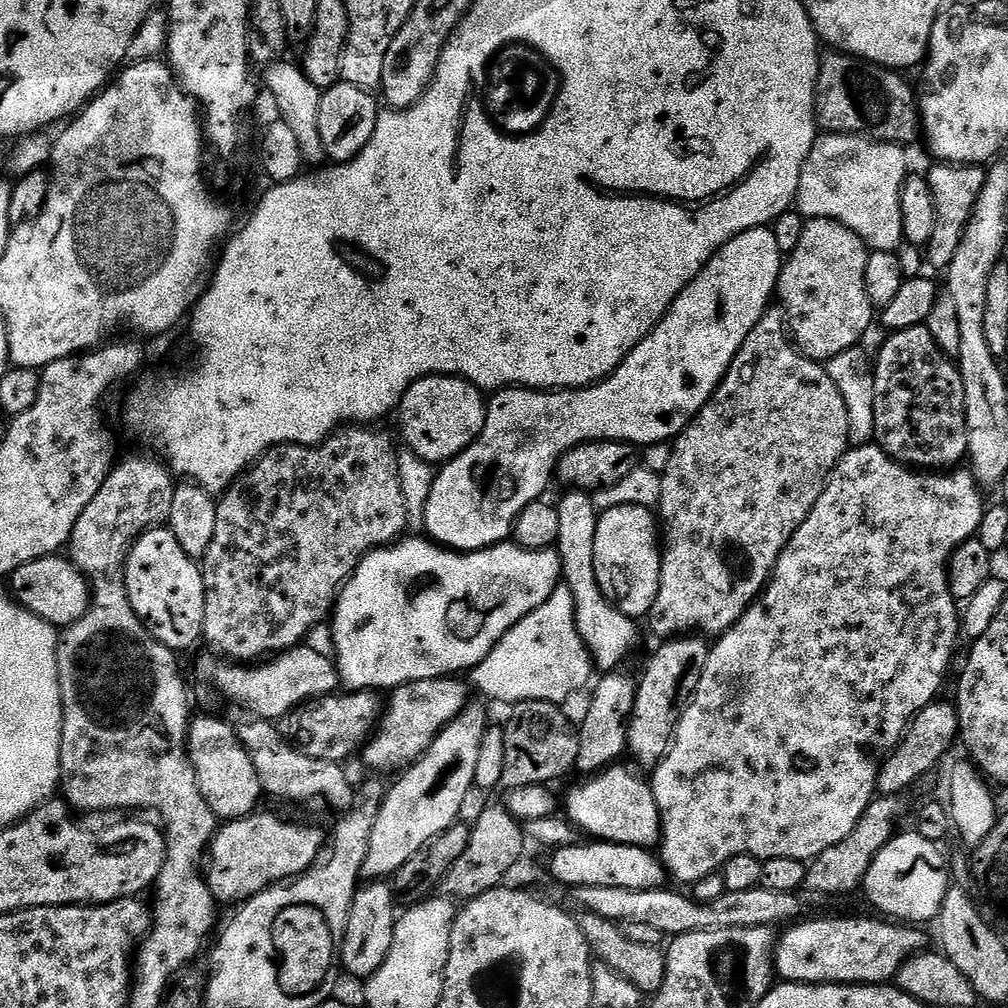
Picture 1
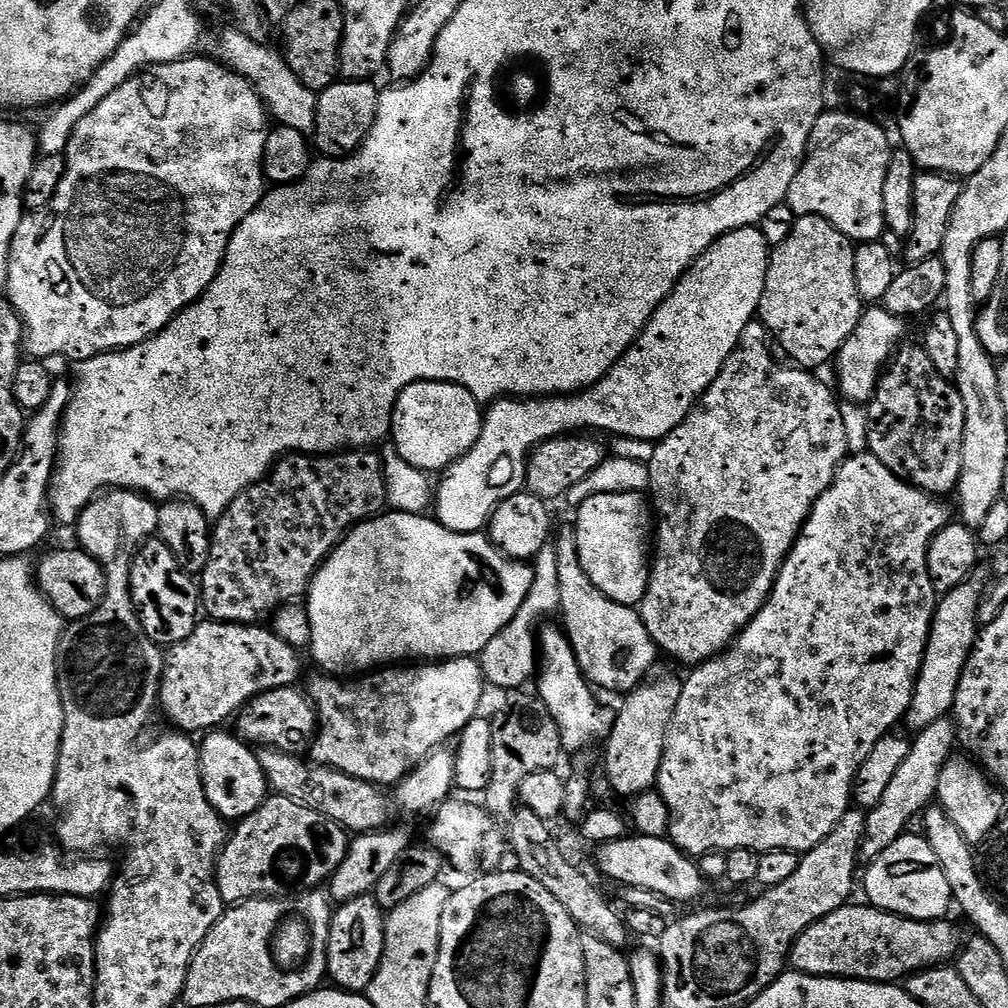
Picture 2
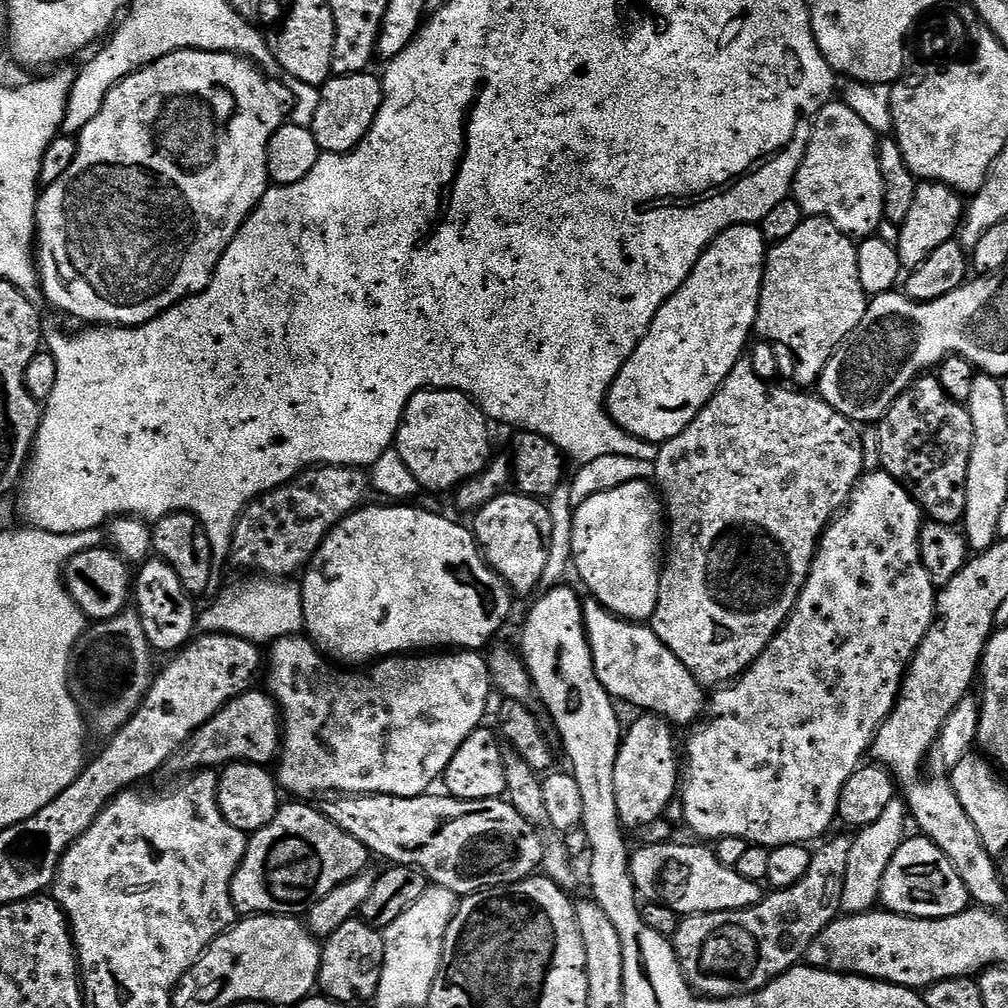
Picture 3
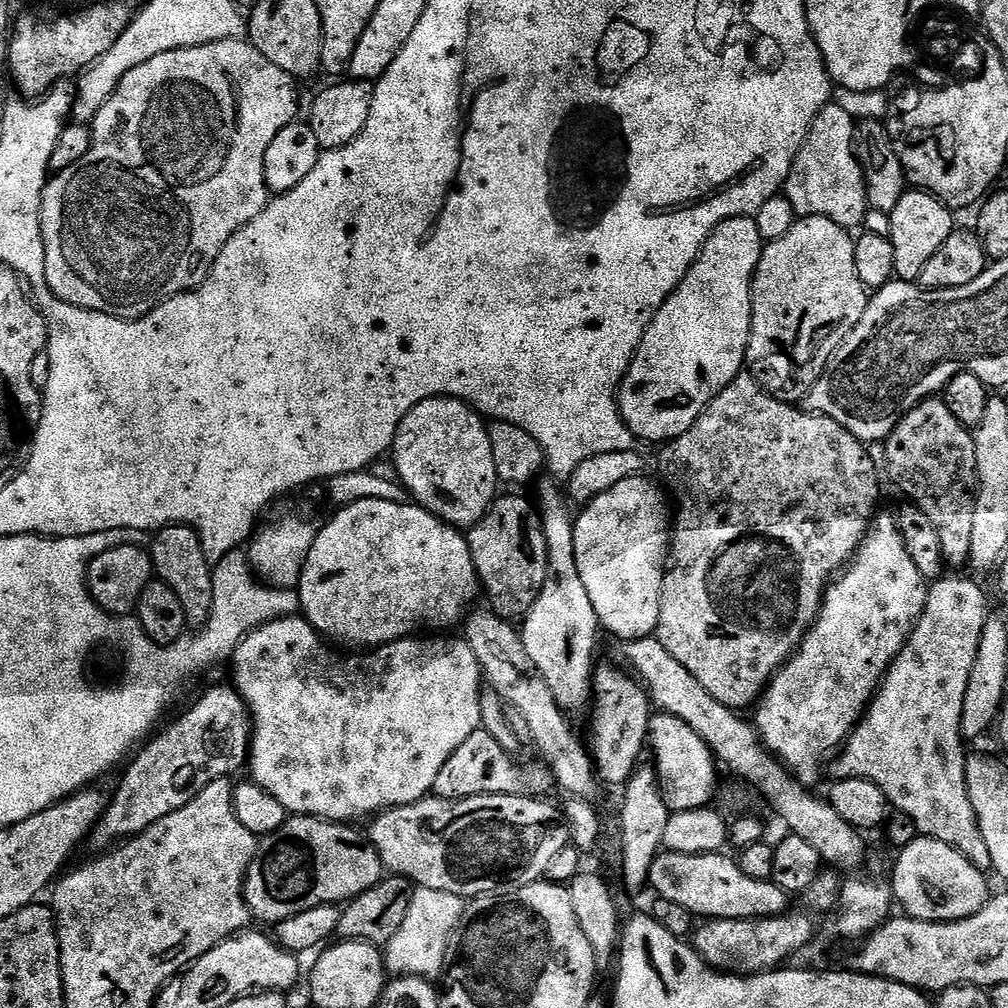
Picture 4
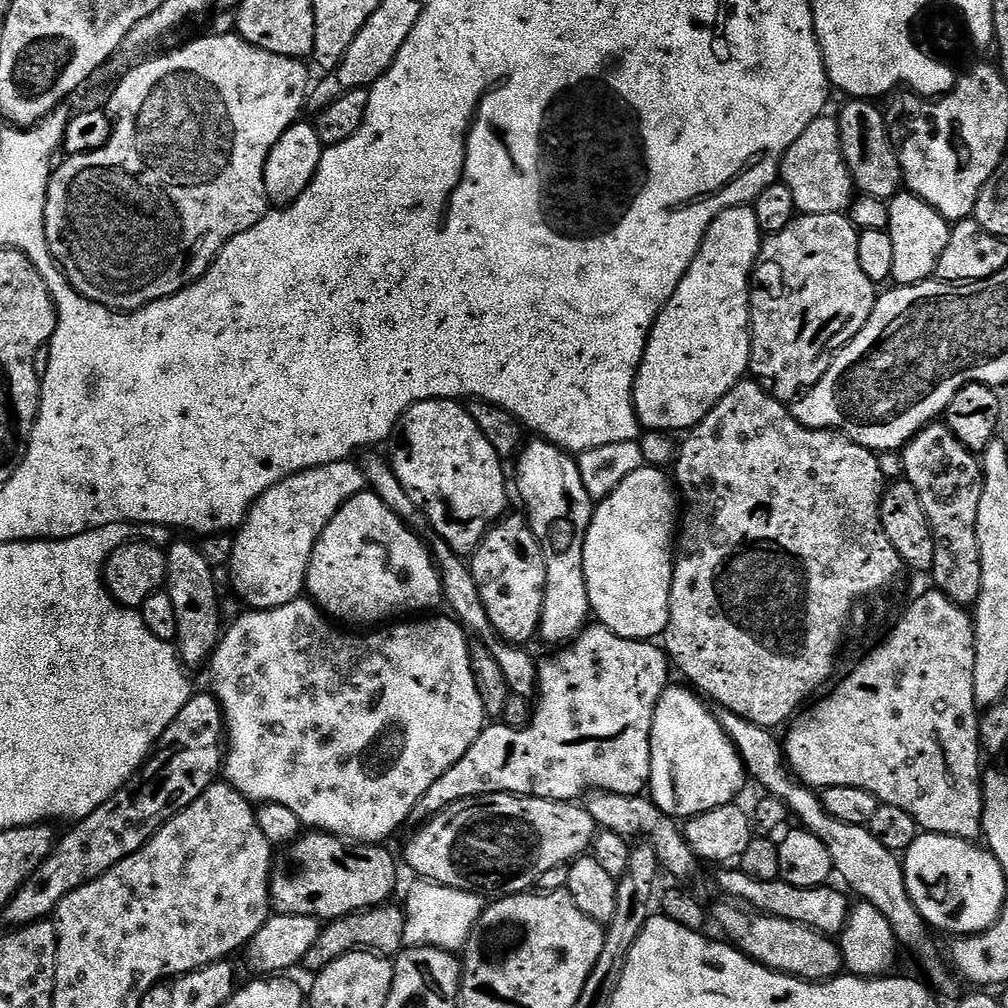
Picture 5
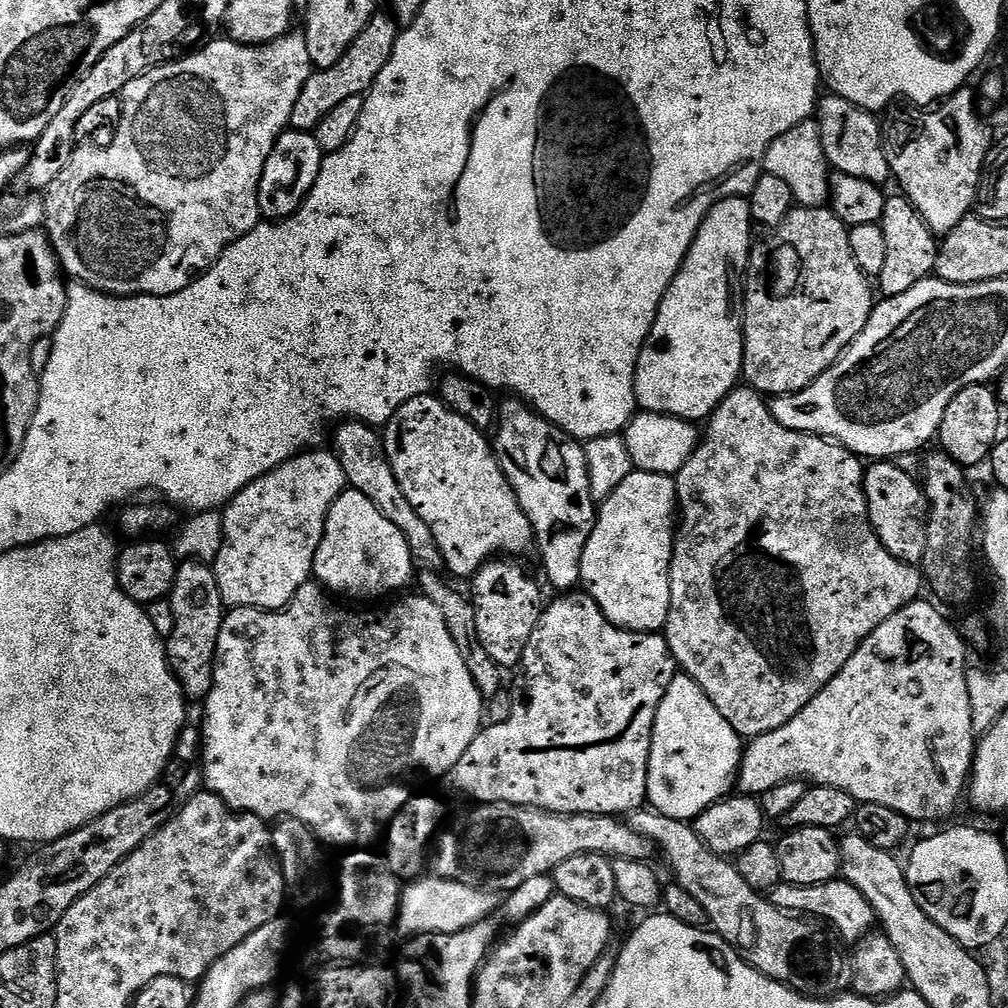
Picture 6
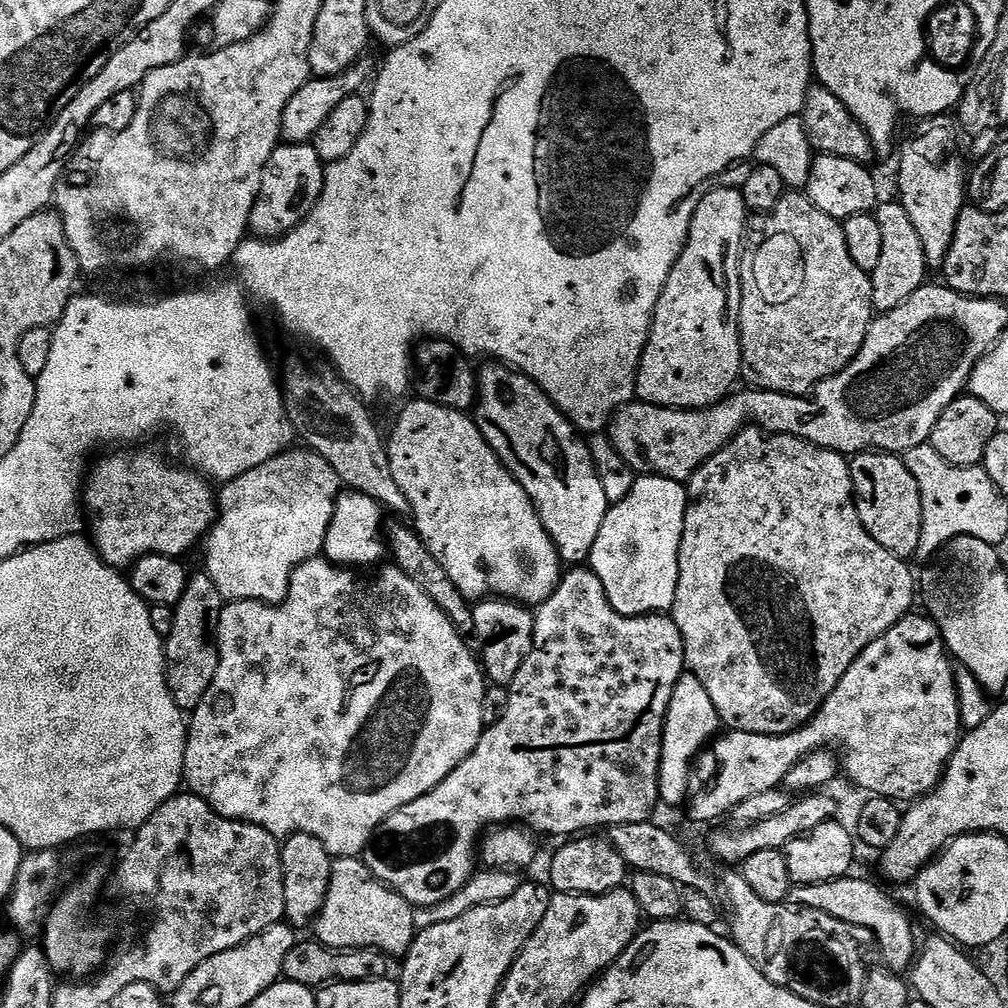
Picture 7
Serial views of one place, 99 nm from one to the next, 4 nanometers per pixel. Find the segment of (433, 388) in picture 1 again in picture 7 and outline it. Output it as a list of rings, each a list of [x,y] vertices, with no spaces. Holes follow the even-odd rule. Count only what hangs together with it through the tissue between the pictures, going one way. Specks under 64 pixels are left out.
[[[416,398],[413,401],[413,404],[408,404],[401,410],[400,417],[397,418],[396,425],[392,428],[392,437],[389,435],[386,443],[388,445],[388,457],[390,458],[390,470],[394,473],[394,482],[398,482],[398,486],[402,486],[402,494],[406,494],[406,498],[410,502],[412,507],[410,516],[411,519],[416,519],[414,527],[417,534],[422,538],[422,542],[426,542],[430,554],[434,554],[434,558],[438,558],[438,562],[442,562],[442,567],[446,570],[446,574],[450,574],[454,586],[458,586],[460,593],[470,602],[479,602],[485,598],[505,598],[525,606],[544,604],[560,584],[562,561],[556,549],[556,543],[552,541],[546,530],[534,502],[526,494],[523,486],[513,478],[503,462],[496,457],[496,451],[486,442],[486,438],[480,432],[479,424],[471,415],[443,408],[429,400]]]

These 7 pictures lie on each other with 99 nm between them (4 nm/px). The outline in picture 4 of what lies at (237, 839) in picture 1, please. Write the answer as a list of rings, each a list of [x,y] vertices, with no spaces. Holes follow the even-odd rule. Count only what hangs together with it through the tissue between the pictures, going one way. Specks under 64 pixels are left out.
[[[289,815],[281,828],[263,837],[244,878],[244,901],[248,903],[253,917],[275,926],[286,918],[294,918],[294,914],[302,914],[323,904],[343,906],[384,879],[386,869],[372,841],[367,835],[360,833],[359,836],[352,828],[355,827],[344,822],[320,820],[317,816]]]

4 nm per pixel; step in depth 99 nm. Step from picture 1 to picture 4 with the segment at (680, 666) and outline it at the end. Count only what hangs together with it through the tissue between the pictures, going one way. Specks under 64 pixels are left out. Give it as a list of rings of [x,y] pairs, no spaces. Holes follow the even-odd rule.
[[[644,762],[633,772],[628,783],[623,785],[624,801],[620,804],[620,876],[624,879],[624,888],[628,892],[640,892],[649,887],[648,879],[654,862],[664,847],[662,834],[670,815],[663,794],[660,793],[660,778],[651,763]]]

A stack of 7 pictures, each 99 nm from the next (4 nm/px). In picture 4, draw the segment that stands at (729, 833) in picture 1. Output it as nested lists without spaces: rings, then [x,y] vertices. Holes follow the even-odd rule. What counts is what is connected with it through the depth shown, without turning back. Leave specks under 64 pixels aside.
[[[883,512],[871,521],[868,534],[851,563],[828,585],[811,630],[805,634],[800,647],[784,663],[784,667],[772,677],[754,708],[754,727],[759,732],[764,747],[805,786],[815,785],[824,759],[826,764],[868,711],[872,697],[880,687],[880,681],[884,679],[888,667],[896,661],[908,641],[908,635],[924,615],[928,601],[929,585],[922,574],[918,574],[918,566],[914,566],[910,559],[896,516]]]

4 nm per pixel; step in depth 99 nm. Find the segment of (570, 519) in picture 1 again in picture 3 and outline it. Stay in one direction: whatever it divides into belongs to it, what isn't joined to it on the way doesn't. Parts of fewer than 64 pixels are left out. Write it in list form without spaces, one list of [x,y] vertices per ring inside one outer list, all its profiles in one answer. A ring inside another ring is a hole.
[[[595,598],[585,599],[583,606],[584,629],[586,630],[586,638],[594,662],[594,670],[598,674],[598,682],[602,682],[602,686],[608,691],[613,701],[621,702],[620,700],[625,700],[626,703],[640,708],[636,710],[641,713],[661,716],[673,726],[679,726],[679,724],[695,725],[705,715],[705,689],[700,681],[694,678],[694,674],[690,674],[690,670],[685,664],[678,662],[678,658],[674,653],[656,637],[654,630],[650,626],[615,616],[614,613],[609,612],[606,606],[598,603]]]

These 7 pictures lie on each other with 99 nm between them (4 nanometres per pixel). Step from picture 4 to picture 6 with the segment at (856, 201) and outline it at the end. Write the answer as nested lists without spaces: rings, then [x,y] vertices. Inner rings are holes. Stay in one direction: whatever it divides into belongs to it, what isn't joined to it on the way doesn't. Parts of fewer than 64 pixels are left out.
[[[815,119],[804,120],[798,126],[786,130],[782,138],[774,138],[770,150],[766,150],[764,170],[789,184],[790,194],[794,194],[799,207],[823,208],[829,203],[832,194],[830,165],[822,146],[820,125]]]

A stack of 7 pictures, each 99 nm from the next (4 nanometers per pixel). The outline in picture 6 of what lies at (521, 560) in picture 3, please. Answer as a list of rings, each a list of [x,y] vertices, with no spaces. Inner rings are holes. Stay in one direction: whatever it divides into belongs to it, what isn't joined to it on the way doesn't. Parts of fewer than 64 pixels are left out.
[[[493,558],[470,580],[470,599],[478,622],[478,638],[486,654],[498,662],[501,670],[515,669],[519,665],[526,642],[530,642],[530,634],[534,634],[546,607],[539,582],[518,561],[516,558]]]

